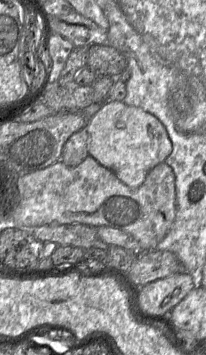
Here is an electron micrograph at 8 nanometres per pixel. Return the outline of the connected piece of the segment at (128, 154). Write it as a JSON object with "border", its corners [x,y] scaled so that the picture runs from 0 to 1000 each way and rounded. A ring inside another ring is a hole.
{"border":[[[510,285],[413,355],[427,375],[427,431],[481,462],[553,485],[568,501],[631,530],[670,530],[718,485],[791,459],[835,425],[820,380],[786,346],[680,301],[626,299],[597,285]]]}

